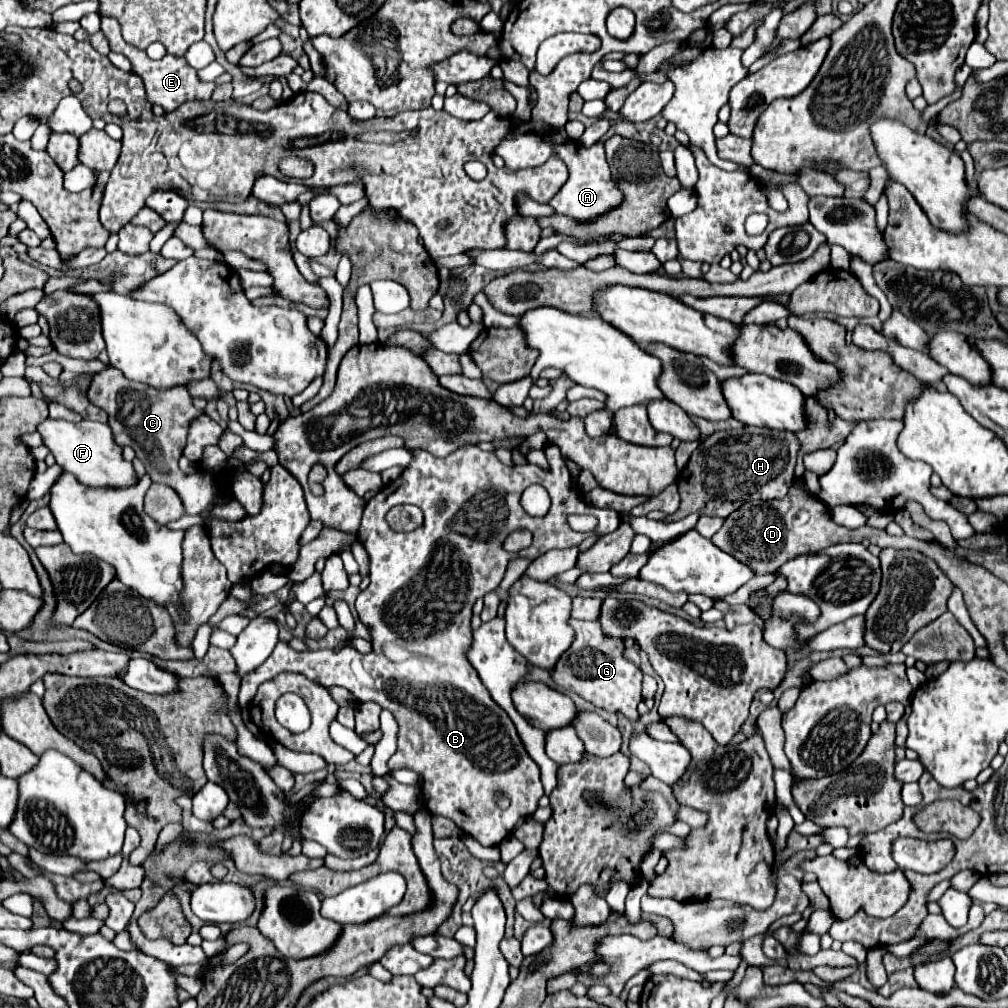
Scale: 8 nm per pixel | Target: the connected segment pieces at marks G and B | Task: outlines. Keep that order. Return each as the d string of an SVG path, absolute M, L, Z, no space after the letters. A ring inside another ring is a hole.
M570 619L570 627L574 629L574 643L562 653L552 671L552 681L558 687L570 689L580 697L592 701L596 707L606 711L622 711L630 719L638 719L636 705L642 701L642 673L636 665L622 657L624 643L620 639L604 637L600 625L596 621L578 621Z
M462 445L462 449L456 449L454 453L446 457L434 457L426 449L414 449L412 461L402 473L402 477L390 485L386 485L372 501L366 503L358 541L364 545L370 557L370 585L360 591L356 599L356 609L360 615L360 621L368 627L372 635L372 651L370 653L358 653L353 647L345 646L338 652L333 649L316 649L316 651L296 651L286 641L278 641L272 655L250 675L242 677L242 685L238 694L238 702L241 706L248 706L252 701L258 685L272 679L280 673L300 673L306 675L310 681L322 685L322 687L344 687L348 689L358 703L374 701L382 709L388 709L394 719L398 721L398 751L390 759L392 769L412 769L420 773L422 777L422 795L426 809L432 815L442 815L452 819L460 829L464 829L468 835L472 835L480 845L494 847L502 839L506 839L518 819L532 815L538 807L538 799L544 795L538 765L526 755L526 749L522 747L522 741L518 739L518 733L514 729L514 723L508 719L506 711L498 707L492 699L482 681L478 679L478 673L466 659L466 651L472 643L472 629L470 629L470 617L472 617L472 605L478 597L484 597L488 591L494 591L508 567L508 563L514 557L530 557L536 559L544 555L550 549L566 549L566 547L578 547L590 533L576 533L568 525L568 515L594 515L598 517L596 535L604 537L618 529L622 523L622 517L616 511L610 509L596 509L588 507L586 501L580 497L578 489L570 481L570 471L566 467L566 461L556 445L544 447L546 459L550 463L550 471L540 469L538 465L516 465L506 467L500 463L500 459L494 453L482 451L478 445ZM530 485L542 485L552 499L552 507L544 517L530 517L522 505L520 495ZM402 503L410 503L422 509L424 513L424 525L410 531L410 533L398 533L388 527L386 513ZM454 527L470 527L470 537L464 533L454 531ZM514 529L528 529L534 535L534 541L530 547L522 549L520 553L508 553L502 549L502 541L508 533ZM394 641L400 647L404 647L410 657L402 663L394 663L384 657L382 643ZM498 795L506 795L510 799L510 807L502 811L496 803Z

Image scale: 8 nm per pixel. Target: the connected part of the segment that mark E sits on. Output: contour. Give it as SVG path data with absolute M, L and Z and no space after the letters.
M100 17L100 29L102 29L102 33L108 37L110 49L112 49L114 53L126 55L126 57L130 59L130 63L132 63L132 71L144 79L146 95L148 95L148 101L150 101L152 105L162 105L166 111L174 111L174 109L178 109L178 107L180 107L182 103L186 103L186 101L194 101L194 99L198 99L198 101L208 101L208 99L212 97L214 89L218 87L214 81L210 81L210 83L198 81L196 69L190 67L184 57L164 55L160 61L152 61L152 59L146 55L146 51L142 51L142 49L138 49L138 47L134 47L134 45L130 45L130 43L124 41L122 31L120 31L120 23L118 23L114 17Z

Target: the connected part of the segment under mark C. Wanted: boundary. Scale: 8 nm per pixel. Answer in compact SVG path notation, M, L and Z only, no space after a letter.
M110 367L94 375L94 381L88 389L88 399L108 413L108 425L114 431L114 443L120 443L120 447L130 445L136 451L136 457L144 463L152 483L166 483L178 491L178 497L182 499L184 511L188 515L198 515L210 505L210 501L218 495L218 487L212 475L206 471L188 475L178 467L178 455L182 455L186 447L188 427L192 419L200 415L192 405L192 397L186 387L154 391L154 387L146 387L146 383L128 381L122 371Z

